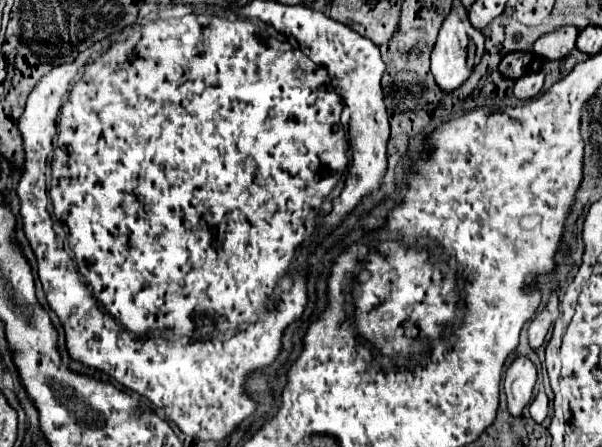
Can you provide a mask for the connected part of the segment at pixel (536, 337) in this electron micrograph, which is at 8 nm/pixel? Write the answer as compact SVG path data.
M551 292L549 294L549 300L547 304L543 306L543 310L535 316L535 320L529 324L529 344L533 350L537 350L543 340L545 340L545 334L549 330L549 326L553 324L553 320L559 316L559 308L557 308L557 294Z

